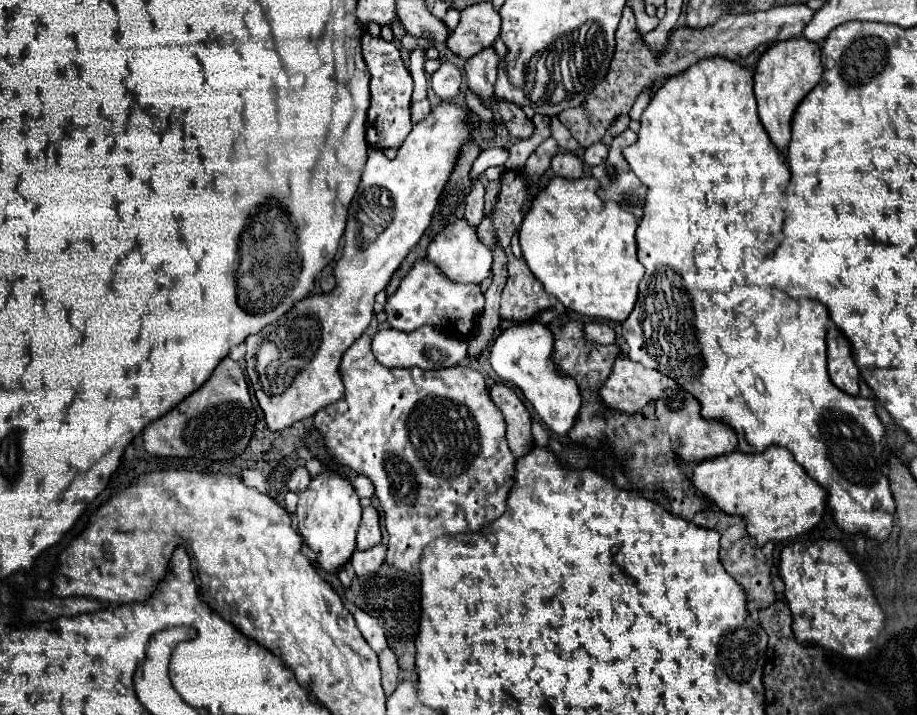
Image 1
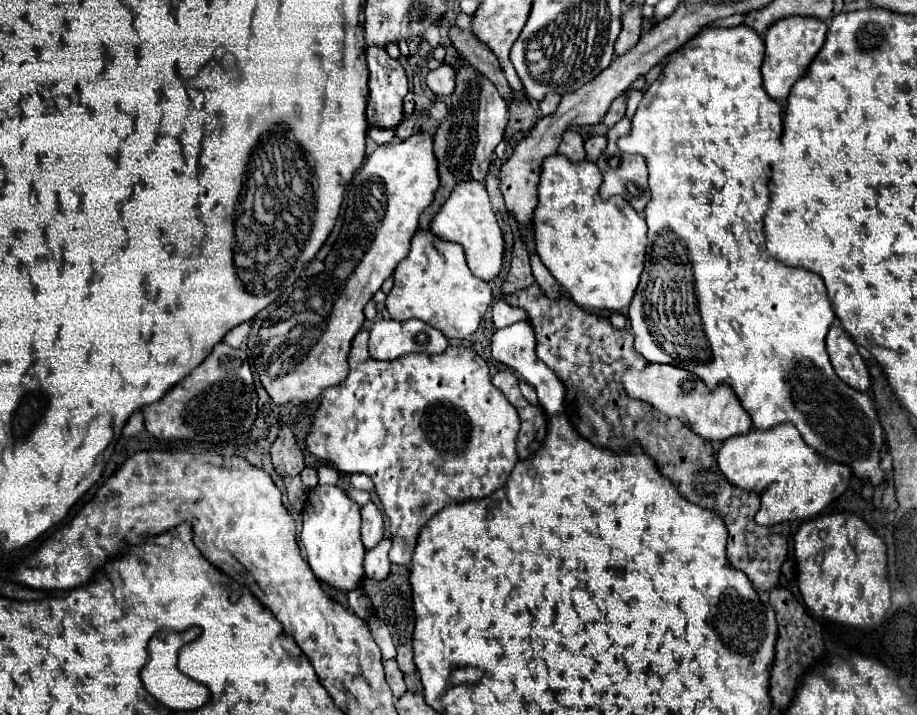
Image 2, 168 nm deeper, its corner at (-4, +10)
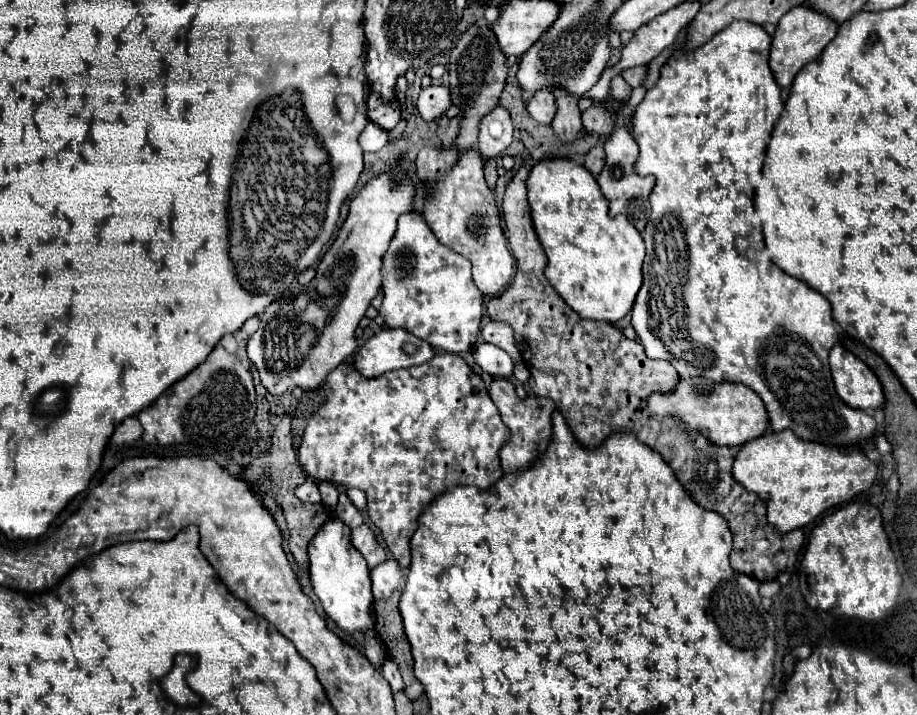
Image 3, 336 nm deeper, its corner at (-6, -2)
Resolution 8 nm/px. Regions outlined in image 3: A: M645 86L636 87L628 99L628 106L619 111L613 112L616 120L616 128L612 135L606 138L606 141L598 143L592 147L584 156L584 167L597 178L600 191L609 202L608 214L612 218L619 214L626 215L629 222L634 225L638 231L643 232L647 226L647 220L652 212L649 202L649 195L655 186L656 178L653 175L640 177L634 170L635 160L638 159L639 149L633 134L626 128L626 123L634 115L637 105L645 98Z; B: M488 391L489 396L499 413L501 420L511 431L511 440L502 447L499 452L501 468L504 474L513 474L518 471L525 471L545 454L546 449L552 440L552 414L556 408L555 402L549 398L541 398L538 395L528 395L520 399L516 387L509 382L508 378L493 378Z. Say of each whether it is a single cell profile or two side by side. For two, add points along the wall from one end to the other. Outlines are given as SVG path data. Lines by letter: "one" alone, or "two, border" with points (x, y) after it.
A: two, border (604, 142), (605, 161), (597, 177)
B: one

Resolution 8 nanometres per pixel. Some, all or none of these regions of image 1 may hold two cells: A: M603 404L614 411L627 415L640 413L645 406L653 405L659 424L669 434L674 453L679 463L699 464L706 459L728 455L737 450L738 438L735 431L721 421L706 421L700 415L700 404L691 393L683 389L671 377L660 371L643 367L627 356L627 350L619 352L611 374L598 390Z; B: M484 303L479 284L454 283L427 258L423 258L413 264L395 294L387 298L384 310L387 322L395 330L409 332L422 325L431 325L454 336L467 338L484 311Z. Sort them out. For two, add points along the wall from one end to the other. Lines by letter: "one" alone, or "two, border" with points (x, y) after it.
A: one
B: one

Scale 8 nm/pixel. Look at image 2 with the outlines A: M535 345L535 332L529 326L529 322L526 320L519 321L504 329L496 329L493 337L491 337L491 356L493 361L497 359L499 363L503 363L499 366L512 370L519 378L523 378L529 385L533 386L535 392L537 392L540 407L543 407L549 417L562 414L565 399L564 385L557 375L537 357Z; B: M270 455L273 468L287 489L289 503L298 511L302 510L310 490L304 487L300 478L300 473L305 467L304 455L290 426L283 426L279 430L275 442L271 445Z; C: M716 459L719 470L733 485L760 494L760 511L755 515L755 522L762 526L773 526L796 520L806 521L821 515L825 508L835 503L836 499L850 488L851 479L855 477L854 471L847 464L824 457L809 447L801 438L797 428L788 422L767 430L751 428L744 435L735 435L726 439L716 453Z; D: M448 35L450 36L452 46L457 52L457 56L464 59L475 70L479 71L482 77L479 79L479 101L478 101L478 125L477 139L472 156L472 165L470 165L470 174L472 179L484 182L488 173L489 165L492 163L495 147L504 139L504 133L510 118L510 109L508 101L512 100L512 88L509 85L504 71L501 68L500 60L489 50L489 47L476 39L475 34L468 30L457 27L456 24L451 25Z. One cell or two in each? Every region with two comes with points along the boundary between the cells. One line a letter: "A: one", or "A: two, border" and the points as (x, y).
A: one
B: one
C: one
D: two, border (482, 76), (495, 87), (497, 92), (507, 102)

